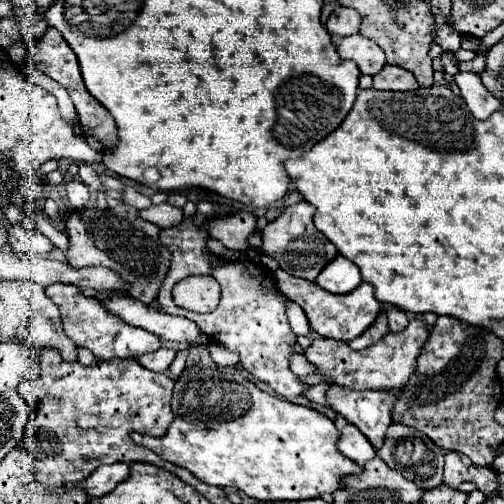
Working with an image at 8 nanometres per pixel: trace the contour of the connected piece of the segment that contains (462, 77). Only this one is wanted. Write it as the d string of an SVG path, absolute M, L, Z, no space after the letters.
M458 73L454 81L460 87L460 95L476 119L488 119L494 111L500 109L500 101L486 91L478 73Z

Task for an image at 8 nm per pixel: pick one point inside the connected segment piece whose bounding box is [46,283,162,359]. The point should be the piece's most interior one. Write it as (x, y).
(86, 322)

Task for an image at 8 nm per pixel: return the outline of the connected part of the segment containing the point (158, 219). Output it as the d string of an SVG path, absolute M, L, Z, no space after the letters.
M162 203L162 205L152 205L148 209L138 211L138 215L150 223L156 223L160 229L178 225L184 219L184 213L181 208L173 207L170 203Z

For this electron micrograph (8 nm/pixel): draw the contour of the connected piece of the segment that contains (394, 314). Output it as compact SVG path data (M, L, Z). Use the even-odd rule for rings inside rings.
M396 307L388 309L388 325L390 325L390 331L392 333L398 333L398 331L406 329L406 325L408 325L406 313L400 311L400 309L396 309Z

